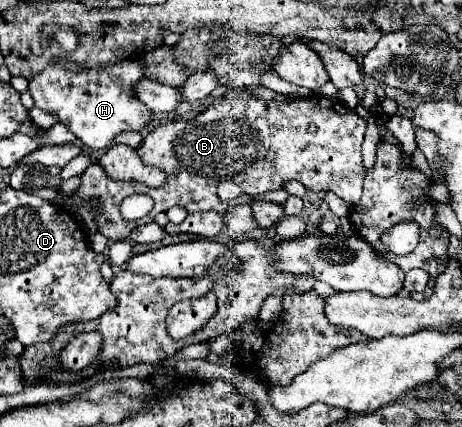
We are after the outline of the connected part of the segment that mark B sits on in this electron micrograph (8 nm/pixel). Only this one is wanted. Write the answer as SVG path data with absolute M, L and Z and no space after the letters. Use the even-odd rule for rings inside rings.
M231 89L223 99L211 103L203 113L199 113L191 121L171 121L167 125L157 125L141 143L139 157L143 163L149 163L153 167L159 167L169 173L169 183L159 189L149 189L141 183L117 183L103 177L101 165L89 165L85 173L81 175L81 185L71 197L71 207L83 207L91 199L99 199L101 205L95 209L95 221L99 227L99 233L103 233L107 239L127 239L133 231L133 221L125 221L119 213L119 205L125 197L133 193L145 193L153 197L155 207L151 213L147 213L143 219L137 221L137 225L153 221L153 217L161 211L171 209L173 205L185 207L189 213L197 211L217 211L223 213L225 203L217 195L217 185L223 179L233 179L237 185L243 187L243 199L247 195L263 195L267 191L281 189L287 181L299 181L309 191L333 191L343 201L357 205L361 199L361 187L363 187L363 173L365 167L361 163L361 145L365 137L365 119L359 117L353 109L345 107L339 99L331 101L325 97L311 97L311 99L297 99L291 103L281 101L265 101L257 99L255 95L247 93L247 89ZM309 123L317 127L317 133L309 133Z

